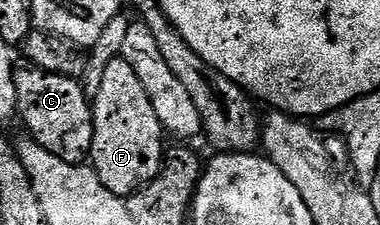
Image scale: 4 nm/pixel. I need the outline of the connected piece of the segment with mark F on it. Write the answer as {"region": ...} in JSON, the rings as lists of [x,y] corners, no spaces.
{"region":[[[121,58],[105,61],[102,81],[98,84],[98,93],[92,96],[94,113],[94,141],[90,147],[92,167],[98,172],[100,182],[118,197],[129,198],[138,189],[157,178],[163,168],[162,136],[164,129],[156,118],[156,112],[150,101],[150,95],[144,90],[138,75],[129,62]]]}

